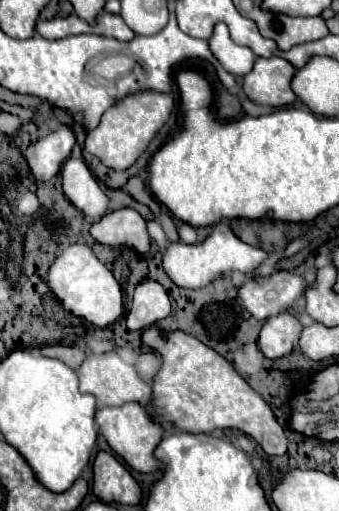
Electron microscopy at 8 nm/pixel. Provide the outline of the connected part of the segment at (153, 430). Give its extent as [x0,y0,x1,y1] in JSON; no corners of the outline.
[95,404,163,472]

